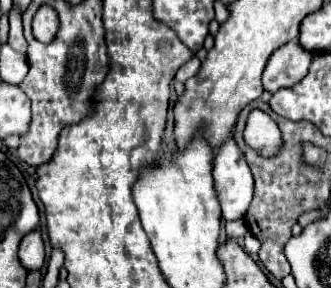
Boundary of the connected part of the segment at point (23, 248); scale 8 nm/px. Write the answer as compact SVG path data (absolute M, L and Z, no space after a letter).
M38 230L26 234L26 238L20 242L18 260L28 272L42 268L42 264L44 264L44 242L42 242L42 236Z

